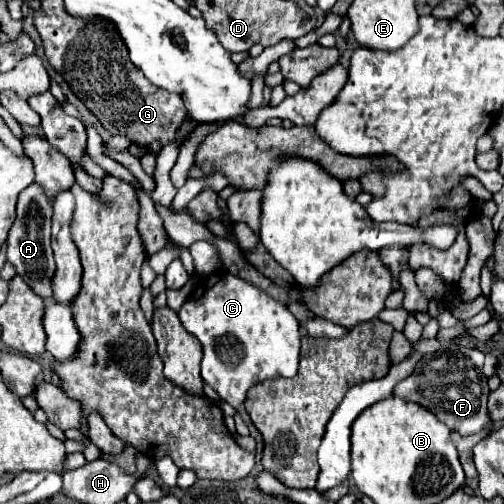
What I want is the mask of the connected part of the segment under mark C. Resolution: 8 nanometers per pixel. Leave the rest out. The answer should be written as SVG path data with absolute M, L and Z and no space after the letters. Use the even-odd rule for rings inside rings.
M224 271L224 275L214 275L210 281L212 283L204 283L202 297L190 297L188 303L182 305L178 315L186 331L192 333L202 345L204 359L201 361L200 373L204 383L208 383L228 405L238 409L252 385L266 379L296 375L300 357L300 323L284 303L276 301L252 283L230 275L228 271Z

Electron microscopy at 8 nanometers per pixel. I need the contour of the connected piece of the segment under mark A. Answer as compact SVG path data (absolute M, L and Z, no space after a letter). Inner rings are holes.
M38 183L28 185L18 197L18 215L6 241L8 261L16 267L16 273L24 279L24 283L46 301L52 299L52 277L56 273L56 263L50 247L50 217L52 217L52 203L48 201L44 187Z

